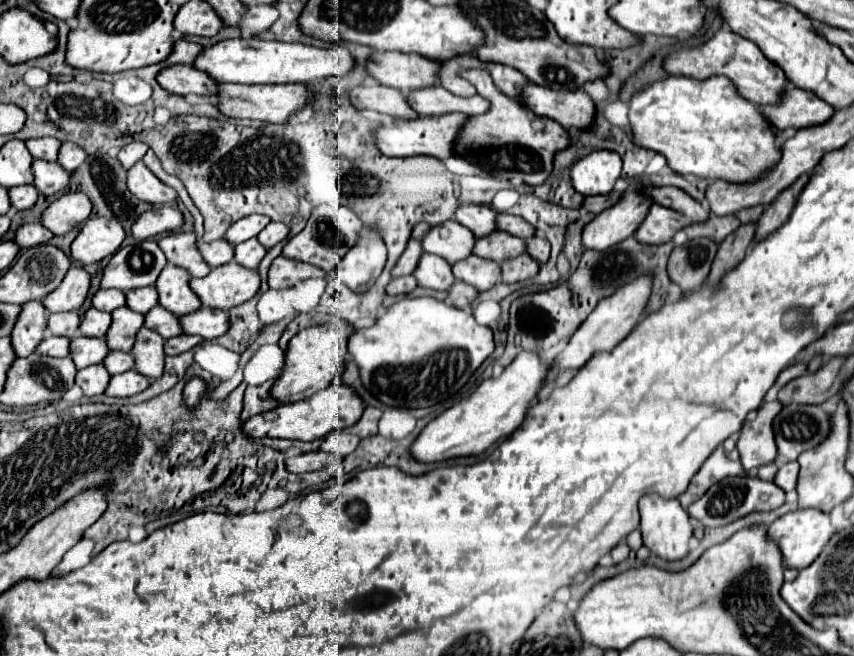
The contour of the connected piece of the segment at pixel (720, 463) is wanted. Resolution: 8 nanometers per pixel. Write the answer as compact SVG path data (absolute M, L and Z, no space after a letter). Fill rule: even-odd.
M719 447L705 461L705 465L701 467L701 471L693 477L693 483L689 485L689 491L685 491L685 495L681 495L679 501L681 501L683 507L689 507L697 499L701 499L711 485L719 483L721 479L725 479L725 477L745 477L745 475L749 475L749 473L741 467L741 463L731 461L727 457L725 449Z

